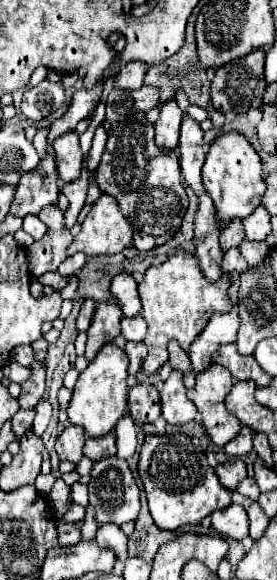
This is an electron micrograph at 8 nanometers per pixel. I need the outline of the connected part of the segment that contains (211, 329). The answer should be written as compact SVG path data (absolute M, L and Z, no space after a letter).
M231 276L229 286L229 298L233 302L233 310L227 314L217 314L209 320L205 330L197 336L197 340L189 348L189 358L193 364L193 370L199 374L203 368L211 366L211 356L219 350L223 344L231 344L237 338L239 330L239 316L237 316L237 292L239 292L239 280Z

